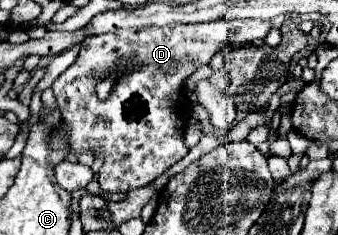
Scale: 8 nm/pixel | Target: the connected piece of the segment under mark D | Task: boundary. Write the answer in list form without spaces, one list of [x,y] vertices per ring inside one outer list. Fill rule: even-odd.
[[[219,19],[211,23],[195,23],[195,25],[165,25],[165,27],[141,27],[141,29],[123,29],[115,33],[103,33],[103,35],[91,35],[83,41],[81,53],[77,61],[53,83],[55,99],[61,109],[63,121],[69,129],[69,141],[71,149],[85,151],[95,149],[95,153],[105,153],[105,163],[101,167],[99,187],[101,191],[113,193],[149,185],[155,177],[165,173],[171,165],[181,161],[189,149],[183,141],[183,129],[185,129],[185,115],[187,101],[183,101],[183,81],[201,65],[209,63],[211,57],[223,49],[227,43],[253,43],[257,39],[265,39],[265,35],[271,29],[271,21],[263,19]],[[121,57],[131,57],[135,65],[141,65],[139,69],[133,69],[131,75],[123,75],[123,79],[117,79],[115,91],[111,91],[107,101],[99,101],[95,95],[95,85],[115,71],[115,63]]]

